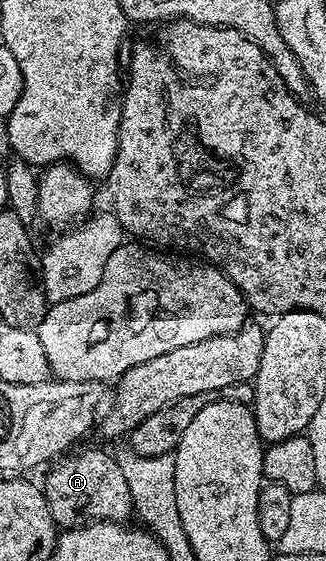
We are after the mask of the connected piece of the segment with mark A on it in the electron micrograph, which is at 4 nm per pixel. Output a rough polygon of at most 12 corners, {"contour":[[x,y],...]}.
{"contour":[[63,454],[41,484],[55,528],[78,515],[125,524],[135,510],[119,460]]}

